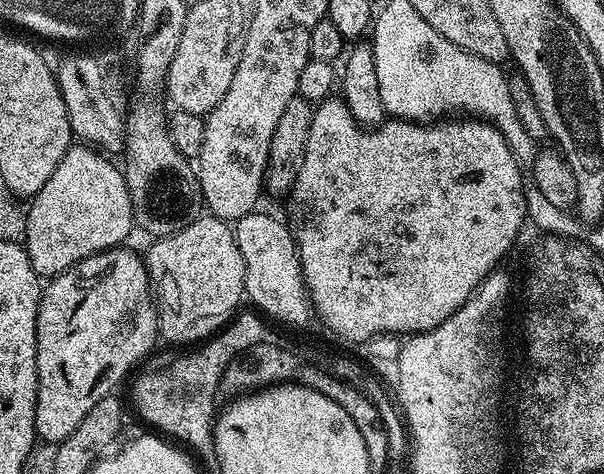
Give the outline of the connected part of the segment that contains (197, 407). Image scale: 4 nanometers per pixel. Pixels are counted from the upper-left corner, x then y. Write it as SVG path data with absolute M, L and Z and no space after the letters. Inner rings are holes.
M238 314L220 334L197 349L197 359L181 363L173 375L151 373L140 376L139 393L147 397L147 419L151 426L158 427L153 429L186 448L194 447L197 451L204 447L212 448L219 409L246 393L258 390L253 377L248 375L254 371L253 367L261 367L257 347L261 347L261 343L273 343L277 336L260 314L252 314ZM253 355L257 355L257 359L253 359Z

